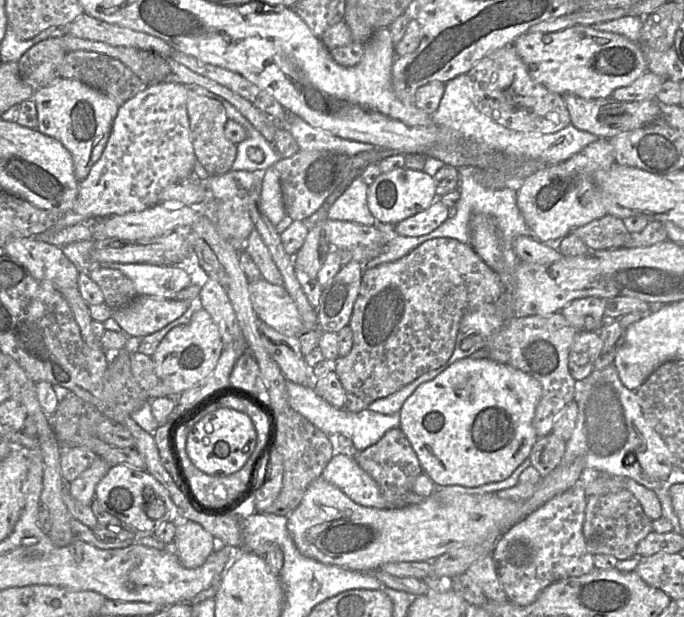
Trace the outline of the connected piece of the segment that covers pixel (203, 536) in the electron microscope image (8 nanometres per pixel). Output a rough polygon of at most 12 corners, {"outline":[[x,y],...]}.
{"outline":[[179,518],[174,542],[179,562],[200,567],[218,548],[197,522]]}

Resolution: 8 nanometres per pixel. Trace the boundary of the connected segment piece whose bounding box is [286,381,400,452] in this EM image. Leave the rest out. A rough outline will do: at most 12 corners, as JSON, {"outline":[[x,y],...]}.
{"outline":[[287,381],[289,406],[360,452],[400,426],[399,413],[349,412]]}

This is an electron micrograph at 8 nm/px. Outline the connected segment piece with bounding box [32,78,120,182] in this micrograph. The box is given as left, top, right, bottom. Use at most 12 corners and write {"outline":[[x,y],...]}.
{"outline":[[74,79],[33,92],[36,130],[70,153],[81,182],[119,105]]}

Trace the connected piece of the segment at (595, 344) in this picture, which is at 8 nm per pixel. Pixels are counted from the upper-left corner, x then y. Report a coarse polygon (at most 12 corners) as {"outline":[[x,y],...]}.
{"outline":[[580,331],[571,345],[571,376],[583,380],[603,348],[597,331]]}

